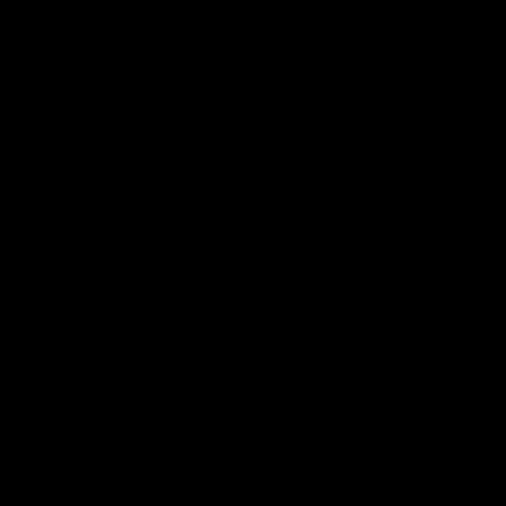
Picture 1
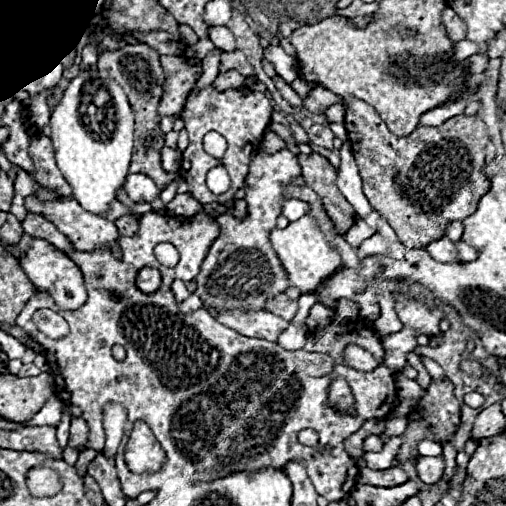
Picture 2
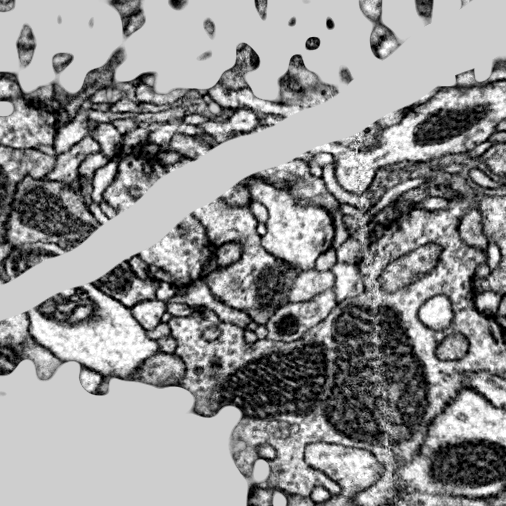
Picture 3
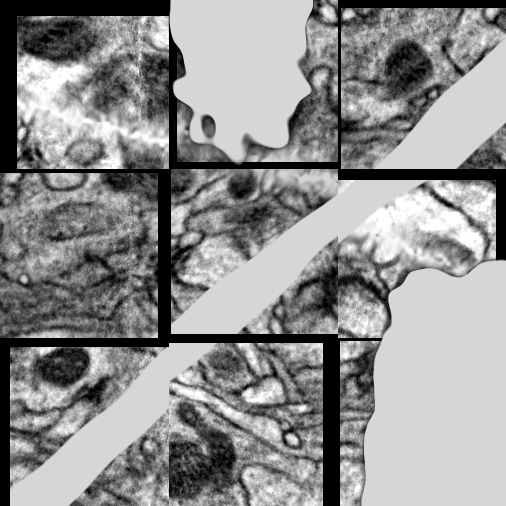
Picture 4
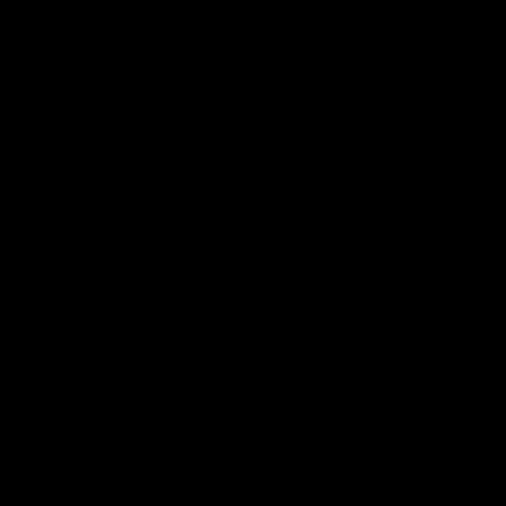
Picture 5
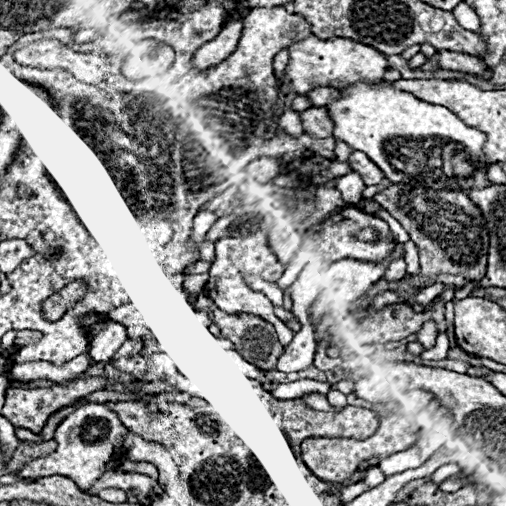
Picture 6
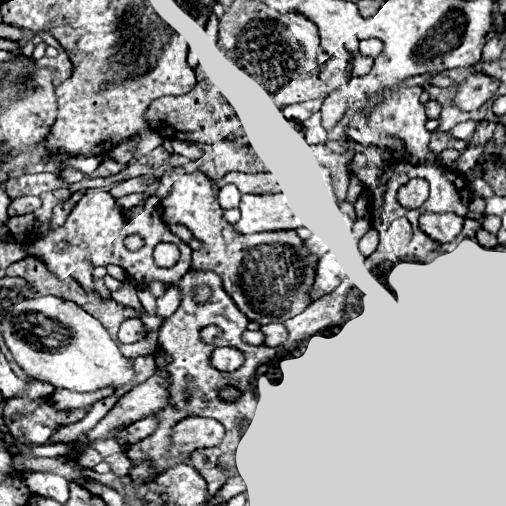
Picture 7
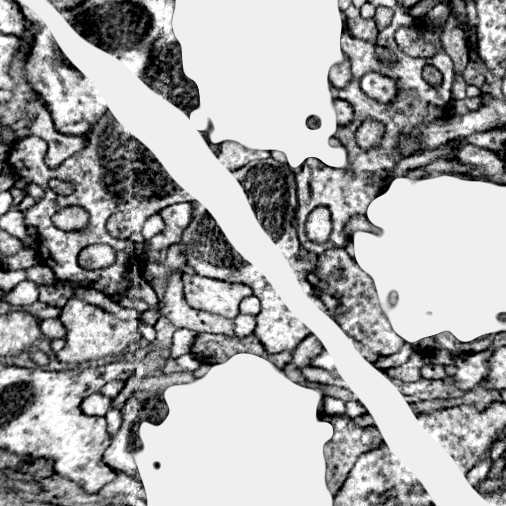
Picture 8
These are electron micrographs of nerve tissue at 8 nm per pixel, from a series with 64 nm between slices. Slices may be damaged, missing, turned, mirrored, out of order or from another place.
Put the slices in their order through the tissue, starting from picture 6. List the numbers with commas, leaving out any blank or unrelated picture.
6, 4, 3, 2, 7, 8

